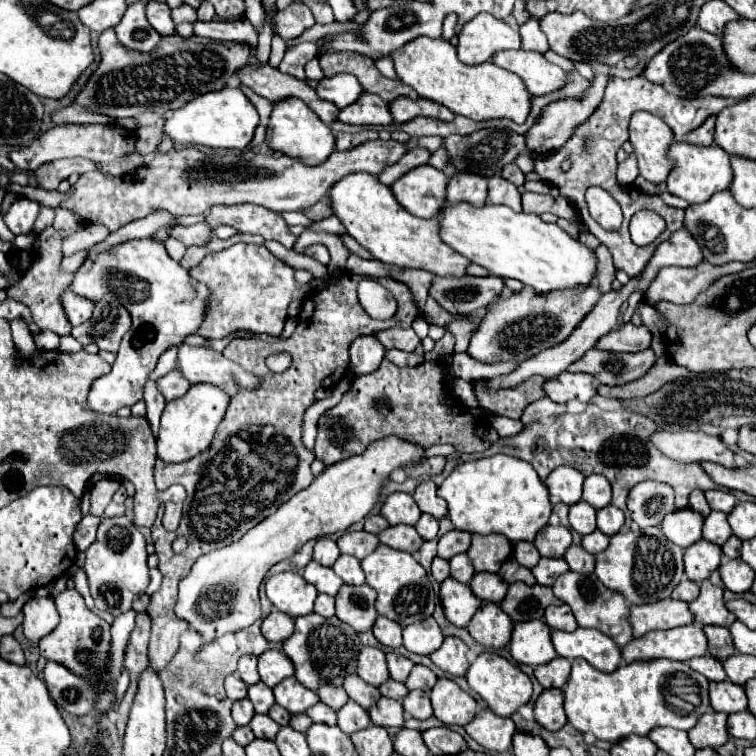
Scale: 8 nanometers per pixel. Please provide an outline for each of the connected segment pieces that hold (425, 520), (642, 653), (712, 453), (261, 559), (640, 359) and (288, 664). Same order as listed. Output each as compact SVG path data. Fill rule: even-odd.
M422 514L414 528L424 540L434 540L438 536L438 520L432 518L430 514Z
M688 624L672 628L668 632L648 632L644 638L630 640L628 646L622 648L622 658L628 664L634 660L654 660L654 658L670 658L686 662L696 656L704 656L706 650L708 642L702 626Z
M656 432L652 444L668 458L692 464L692 462L716 462L724 468L738 468L734 452L718 438L704 432Z
M388 436L370 444L364 454L328 466L308 488L294 494L272 516L256 524L240 540L196 560L192 570L180 582L174 614L180 620L186 620L202 636L204 644L214 642L222 634L252 626L260 618L258 586L262 584L266 572L280 560L294 556L308 540L330 536L350 528L358 520L364 520L376 504L382 482L388 474L398 466L422 462L422 452L422 446L418 448L416 444Z
M598 348L588 350L580 360L568 366L568 372L586 372L592 374L600 384L616 386L628 384L656 362L656 354L648 348L640 354L610 354Z
M268 650L258 656L258 672L260 672L260 680L266 686L274 688L284 678L294 676L294 666L292 666L292 660L288 660L284 652Z

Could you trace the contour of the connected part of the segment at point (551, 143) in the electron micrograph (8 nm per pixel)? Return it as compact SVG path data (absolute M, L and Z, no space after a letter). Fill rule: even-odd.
M596 72L596 78L592 80L592 86L586 90L586 94L584 94L582 100L562 100L562 102L554 102L554 104L546 106L544 114L540 116L540 120L526 132L528 154L546 154L546 152L552 152L552 150L558 150L560 146L564 146L568 142L568 138L574 134L576 126L580 126L582 122L586 122L590 118L590 114L602 102L606 82L608 82L608 74Z

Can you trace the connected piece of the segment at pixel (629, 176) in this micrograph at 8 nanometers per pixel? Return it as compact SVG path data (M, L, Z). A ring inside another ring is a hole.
M630 154L624 162L618 164L618 182L624 186L630 186L634 182L634 170L638 170L636 156Z

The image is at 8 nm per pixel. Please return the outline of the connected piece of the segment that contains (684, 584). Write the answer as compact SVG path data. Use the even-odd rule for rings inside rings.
M682 580L676 590L672 592L672 598L674 600L684 600L684 602L692 602L698 598L698 592L700 592L700 586L692 580Z

